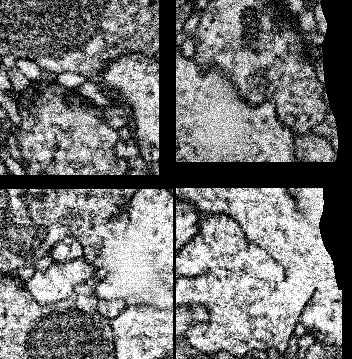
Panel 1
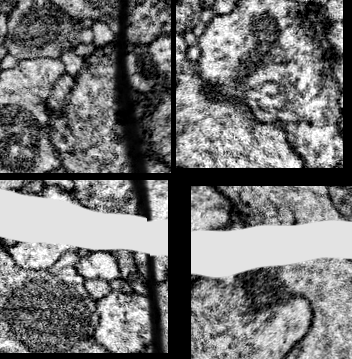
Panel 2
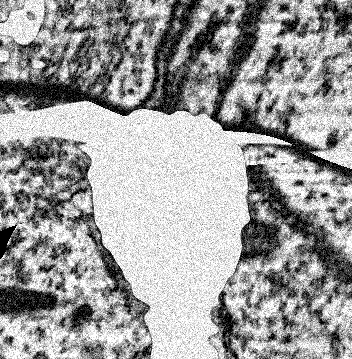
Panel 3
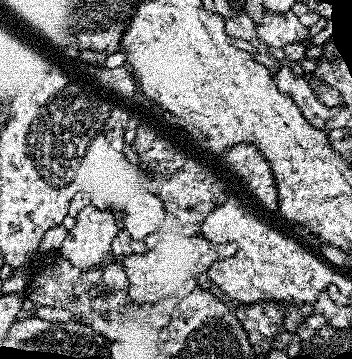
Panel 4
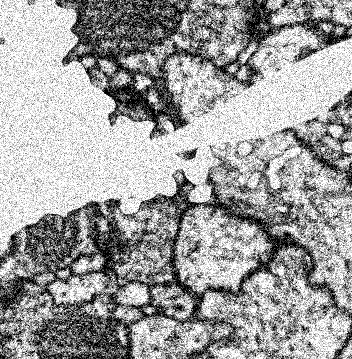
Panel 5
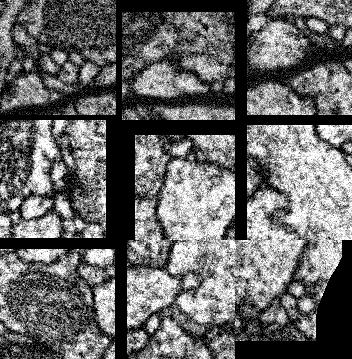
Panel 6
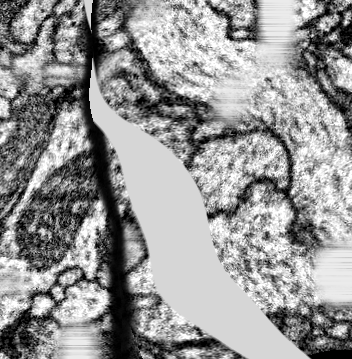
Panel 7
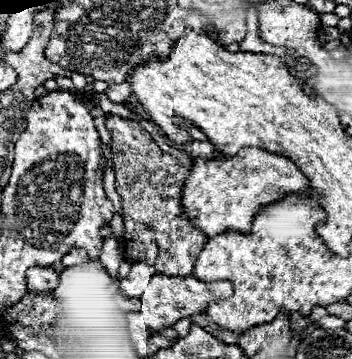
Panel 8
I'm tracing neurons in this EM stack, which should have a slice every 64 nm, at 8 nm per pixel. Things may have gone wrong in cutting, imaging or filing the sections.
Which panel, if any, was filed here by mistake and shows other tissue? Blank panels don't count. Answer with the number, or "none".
3

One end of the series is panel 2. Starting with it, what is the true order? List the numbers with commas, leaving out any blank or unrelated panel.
2, 1, 5, 6, 8, 7, 4

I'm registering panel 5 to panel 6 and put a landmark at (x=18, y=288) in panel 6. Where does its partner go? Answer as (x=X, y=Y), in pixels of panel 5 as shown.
(x=51, y=335)

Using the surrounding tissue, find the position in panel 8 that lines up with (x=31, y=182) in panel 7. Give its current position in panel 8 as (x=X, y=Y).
(x=12, y=168)

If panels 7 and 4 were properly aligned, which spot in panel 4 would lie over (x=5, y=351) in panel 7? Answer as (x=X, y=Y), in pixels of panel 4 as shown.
(x=15, y=283)

